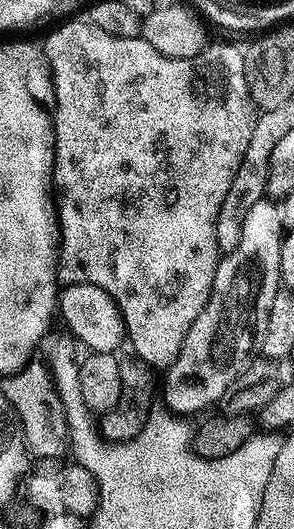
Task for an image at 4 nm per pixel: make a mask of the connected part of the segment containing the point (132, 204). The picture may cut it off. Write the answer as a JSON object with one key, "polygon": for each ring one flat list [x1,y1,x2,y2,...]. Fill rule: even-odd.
{"polygon":[[81,20,81,22,68,22,65,26,60,26,57,30,52,30,48,34,48,39,42,42,42,49,45,58,48,59,48,67,52,70,52,83,54,84,54,96,56,97,56,109,52,115,54,124,54,168,52,169,52,184,54,187,54,201,56,204,56,213,60,223,60,256,58,259,58,278,64,284,94,284,102,288,102,292,110,292,110,296,118,304,120,315,124,317,124,328,126,331,126,342,139,361,153,368,167,368,174,364,178,352,182,348,182,340,186,340,186,332,190,332,190,324,198,320,198,312,206,308,206,300,212,291,216,269,222,257,222,251,218,244,218,212,222,212,222,200,226,200,226,192,230,192,230,183,234,181,234,172,238,172,238,164,242,164,242,156,246,156,246,147,250,144,250,132,254,132,254,124,258,117,257,107,252,104,252,97,248,91,248,81,246,80,246,70,244,68,244,50,236,46,215,46,209,44,205,46,198,56,189,58,171,58,162,56,158,48,154,48,142,36,139,38,123,38,122,36,110,36,110,32,102,32,90,21]]}

